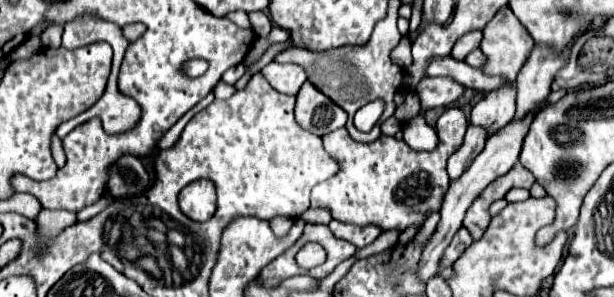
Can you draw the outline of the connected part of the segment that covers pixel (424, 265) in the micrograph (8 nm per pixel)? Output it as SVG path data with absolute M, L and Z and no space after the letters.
M523 118L523 120L519 120L519 122L509 122L509 124L505 126L505 130L493 134L493 136L487 140L483 152L473 160L471 168L469 168L461 178L457 178L457 180L451 182L451 186L449 186L449 190L447 190L447 194L445 194L443 206L441 206L439 226L437 226L433 238L429 240L429 244L427 244L425 250L423 250L423 258L421 258L421 264L419 264L419 276L421 276L421 280L429 280L429 278L437 272L437 264L439 264L439 260L441 260L443 250L447 248L451 236L461 228L463 218L465 218L465 212L467 212L469 206L475 202L475 198L481 194L481 190L485 190L485 186L487 186L489 182L497 180L497 178L503 176L503 174L507 174L507 170L517 162L519 152L521 152L523 138L525 138L525 134L527 134L527 130L529 130L529 124L531 124L529 118Z

